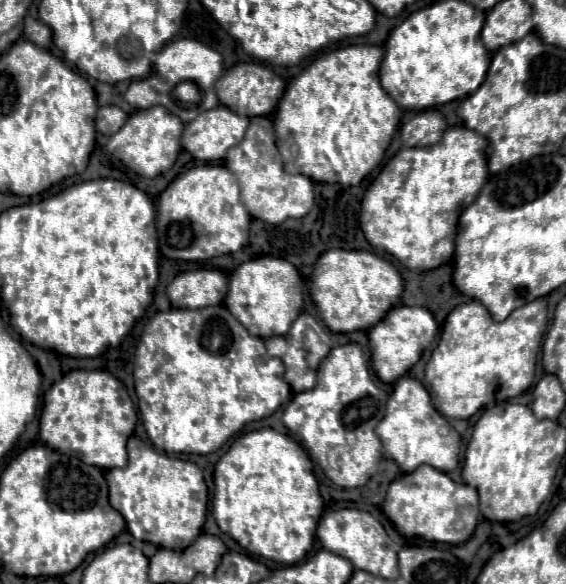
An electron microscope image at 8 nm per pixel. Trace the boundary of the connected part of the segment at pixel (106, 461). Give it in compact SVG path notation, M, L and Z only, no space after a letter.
M71 370L45 392L39 438L61 454L71 454L81 462L111 470L127 464L125 444L135 422L133 402L113 374L105 370Z

